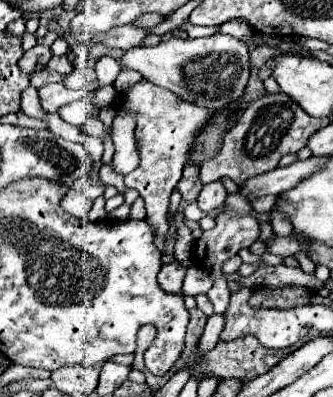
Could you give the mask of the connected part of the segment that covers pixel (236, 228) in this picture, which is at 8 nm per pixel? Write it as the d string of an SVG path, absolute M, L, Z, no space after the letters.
M239 192L237 194L227 194L225 198L225 210L223 214L215 220L215 228L203 232L203 236L197 240L195 244L195 256L197 256L197 262L209 270L209 276L213 280L213 286L211 290L207 292L207 298L211 300L213 308L217 314L223 314L223 310L227 308L227 302L229 302L229 288L227 288L227 278L223 274L223 264L233 258L241 248L247 248L251 246L255 240L259 240L259 222L257 218L253 218L253 206L249 200L245 200Z

